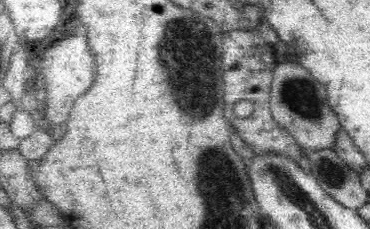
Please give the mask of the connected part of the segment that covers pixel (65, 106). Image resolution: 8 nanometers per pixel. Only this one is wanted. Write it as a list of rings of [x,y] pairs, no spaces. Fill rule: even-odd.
[[[81,30],[77,35],[66,37],[51,45],[41,63],[41,73],[45,81],[45,118],[51,125],[65,125],[75,100],[83,95],[90,87],[96,72],[96,65],[87,36]]]

